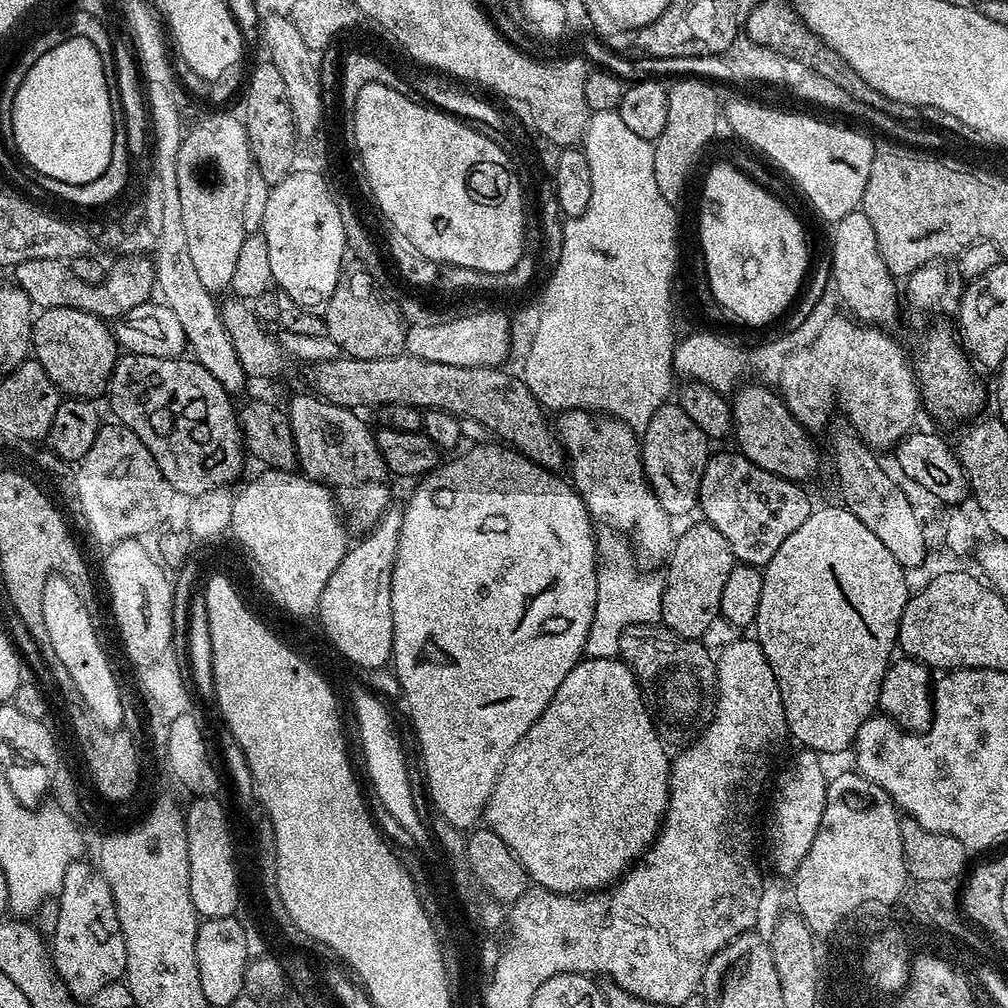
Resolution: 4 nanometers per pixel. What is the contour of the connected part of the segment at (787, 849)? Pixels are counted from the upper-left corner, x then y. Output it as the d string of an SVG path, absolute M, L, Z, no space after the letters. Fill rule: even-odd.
M800 750L800 753L788 764L788 769L777 775L774 780L775 795L775 828L772 828L772 840L775 843L776 872L795 874L798 866L810 854L810 846L814 846L814 834L818 834L818 826L822 822L822 810L826 810L826 790L829 777L824 776L824 768L820 765L821 757L811 750Z

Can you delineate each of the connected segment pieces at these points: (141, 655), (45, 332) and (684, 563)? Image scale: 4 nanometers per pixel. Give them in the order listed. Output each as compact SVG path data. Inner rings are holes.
M134 538L111 545L102 570L125 657L150 662L167 642L174 640L174 590L169 573L143 544L141 539Z
M45 308L35 317L30 352L68 398L103 397L118 359L113 329L99 316L73 308Z
M707 522L692 524L675 537L672 551L667 557L668 573L663 573L662 614L659 623L683 640L700 640L710 622L720 615L719 602L726 578L738 563L730 550L730 542L722 538L719 530Z

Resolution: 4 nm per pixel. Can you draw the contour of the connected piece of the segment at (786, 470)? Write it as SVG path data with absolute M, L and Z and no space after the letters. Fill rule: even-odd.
M747 384L737 387L730 400L738 452L770 474L808 482L804 480L810 479L820 464L820 452L808 437L811 436L809 429L796 421L794 414L790 414L783 399L773 389L772 393L764 384Z

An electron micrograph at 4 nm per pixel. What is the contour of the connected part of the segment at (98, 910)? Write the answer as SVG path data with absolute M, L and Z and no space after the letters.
M81 858L66 870L64 885L58 893L58 930L50 938L56 972L66 990L81 1002L91 1002L102 986L117 983L126 970L126 942L122 938L122 926L118 926L110 886L99 867L95 863L87 864L86 860Z

